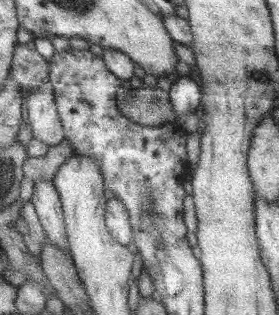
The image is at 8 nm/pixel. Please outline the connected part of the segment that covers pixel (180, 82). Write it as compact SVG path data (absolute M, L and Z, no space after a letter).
M183 70L174 79L171 96L180 121L190 114L196 114L200 110L200 89L198 82L187 77Z

